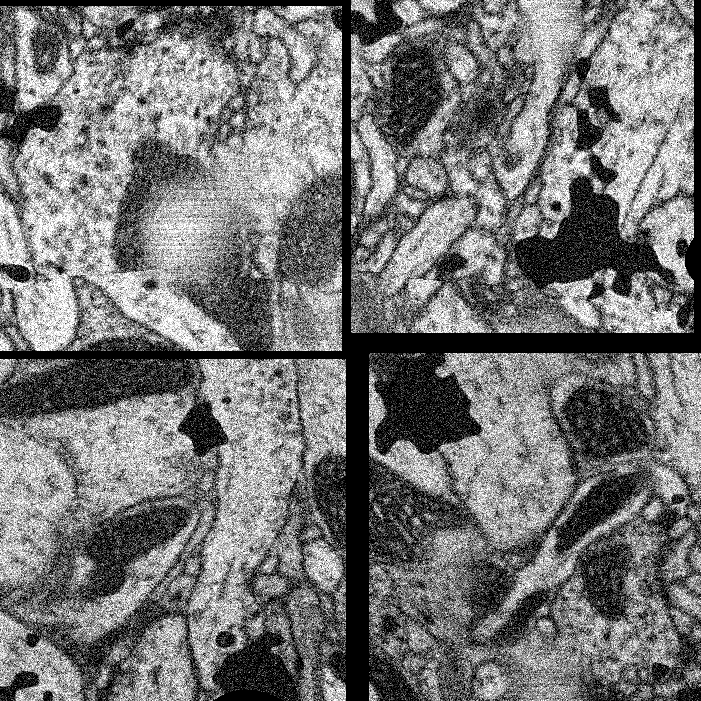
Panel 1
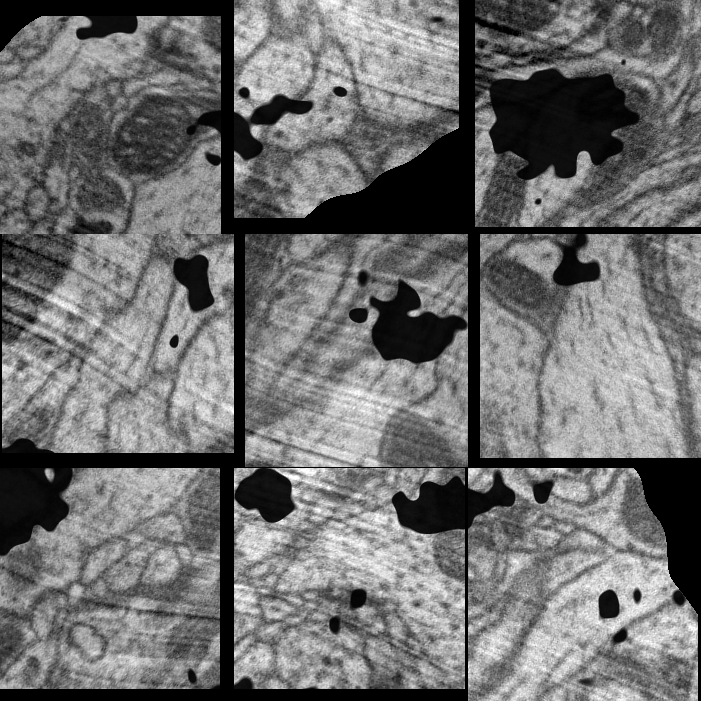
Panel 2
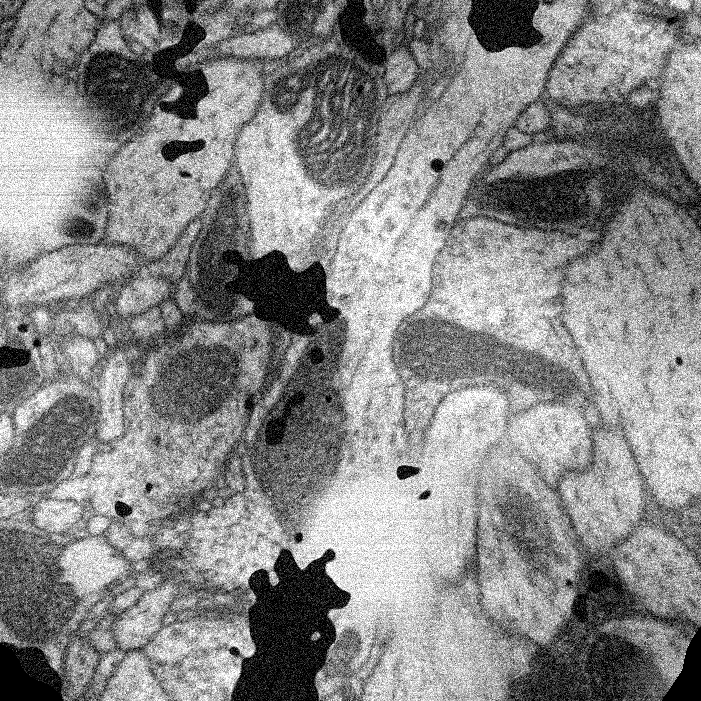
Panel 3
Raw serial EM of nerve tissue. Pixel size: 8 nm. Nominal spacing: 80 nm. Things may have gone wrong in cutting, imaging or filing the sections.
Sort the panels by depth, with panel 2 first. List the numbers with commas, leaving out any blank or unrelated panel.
2, 3, 1

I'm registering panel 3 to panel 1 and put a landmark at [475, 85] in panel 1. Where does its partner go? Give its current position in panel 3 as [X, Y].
[9, 414]

